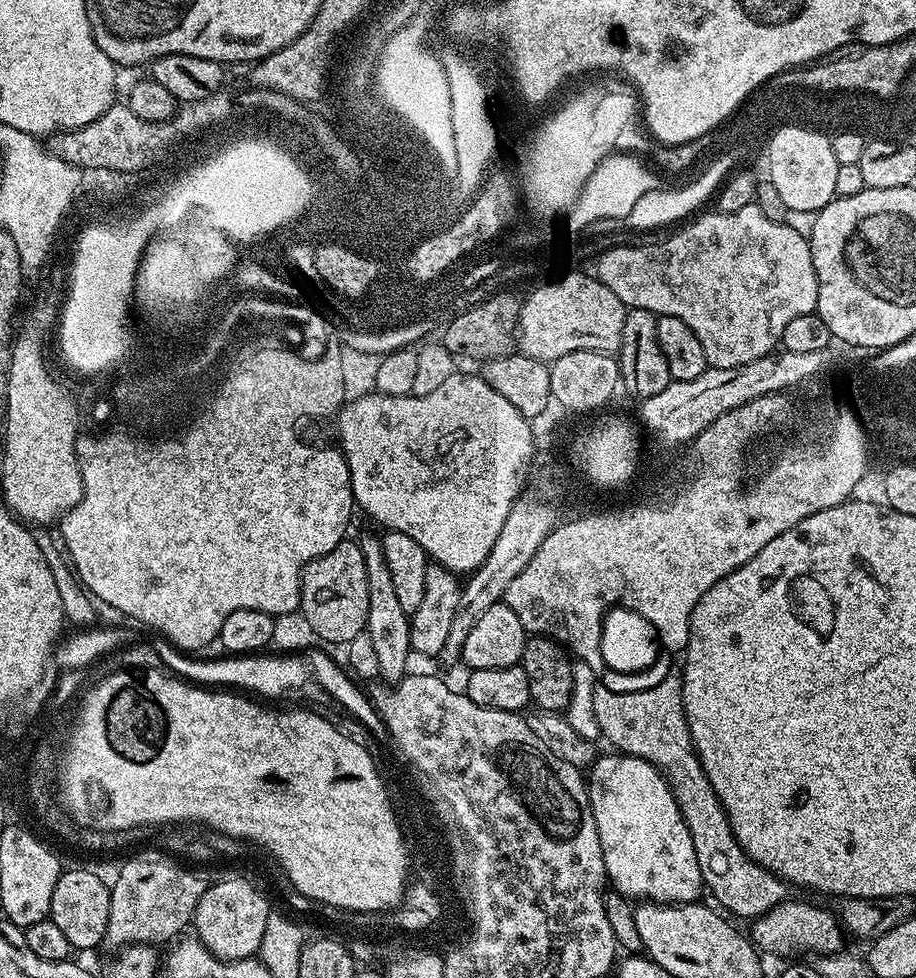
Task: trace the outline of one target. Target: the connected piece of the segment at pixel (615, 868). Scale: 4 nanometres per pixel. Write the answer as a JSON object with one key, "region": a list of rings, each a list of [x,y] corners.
{"region":[[[597,755],[586,776],[598,826],[604,874],[611,887],[636,902],[691,904],[705,891],[694,854],[694,838],[682,818],[672,785],[650,762],[637,756]]]}

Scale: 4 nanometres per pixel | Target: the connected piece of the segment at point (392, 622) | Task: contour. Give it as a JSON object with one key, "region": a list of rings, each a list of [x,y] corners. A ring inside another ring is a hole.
{"region":[[[359,537],[362,558],[366,562],[366,594],[370,598],[367,632],[374,642],[374,650],[378,654],[378,670],[385,681],[401,680],[409,671],[408,656],[412,652],[410,646],[410,613],[402,610],[398,602],[398,594],[394,590],[394,578],[390,578],[390,566],[386,566],[386,554],[380,545],[381,537]]]}

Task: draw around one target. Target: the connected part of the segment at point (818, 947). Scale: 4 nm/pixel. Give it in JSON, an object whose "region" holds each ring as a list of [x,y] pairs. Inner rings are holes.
{"region":[[[789,898],[751,924],[750,938],[765,953],[790,954],[792,952],[816,952],[818,956],[835,955],[843,949],[846,934],[837,915],[820,906]]]}

